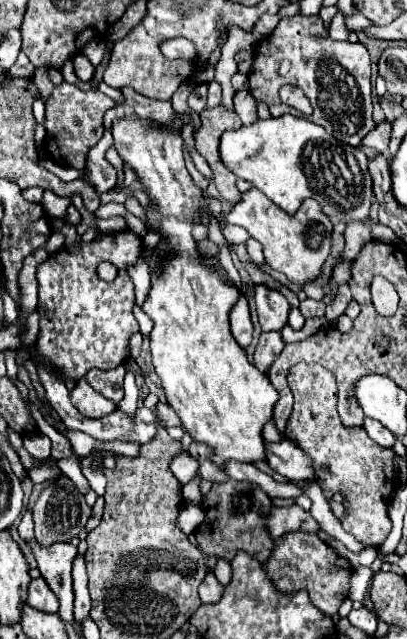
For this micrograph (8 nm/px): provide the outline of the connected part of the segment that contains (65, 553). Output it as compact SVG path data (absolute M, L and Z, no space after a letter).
M33 543L31 545L35 559L37 559L37 567L41 571L41 577L47 581L47 585L51 587L51 591L57 595L59 599L59 615L63 621L71 623L73 621L73 587L71 587L71 563L77 555L77 547L71 543L53 543L51 547L43 547L41 543Z

